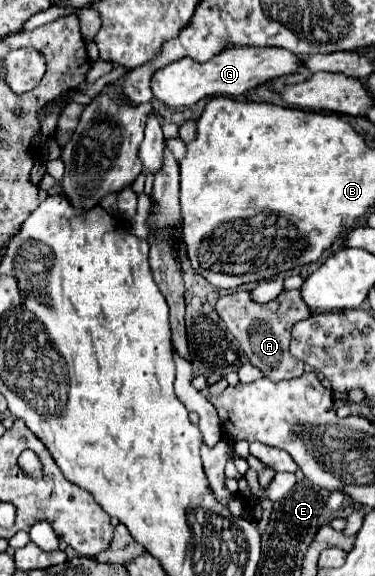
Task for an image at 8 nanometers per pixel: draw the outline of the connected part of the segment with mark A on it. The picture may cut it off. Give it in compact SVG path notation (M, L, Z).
M236 290L232 294L220 296L218 304L216 304L216 312L222 318L222 322L228 326L228 330L234 334L234 338L240 342L240 346L244 348L250 364L254 364L264 378L272 380L272 382L280 382L286 378L294 378L300 376L304 372L304 362L296 360L290 354L290 332L292 326L300 320L304 320L306 316L314 314L302 300L300 290L290 290L290 292L282 292L276 300L260 306L254 304L250 300L250 294L246 290Z

